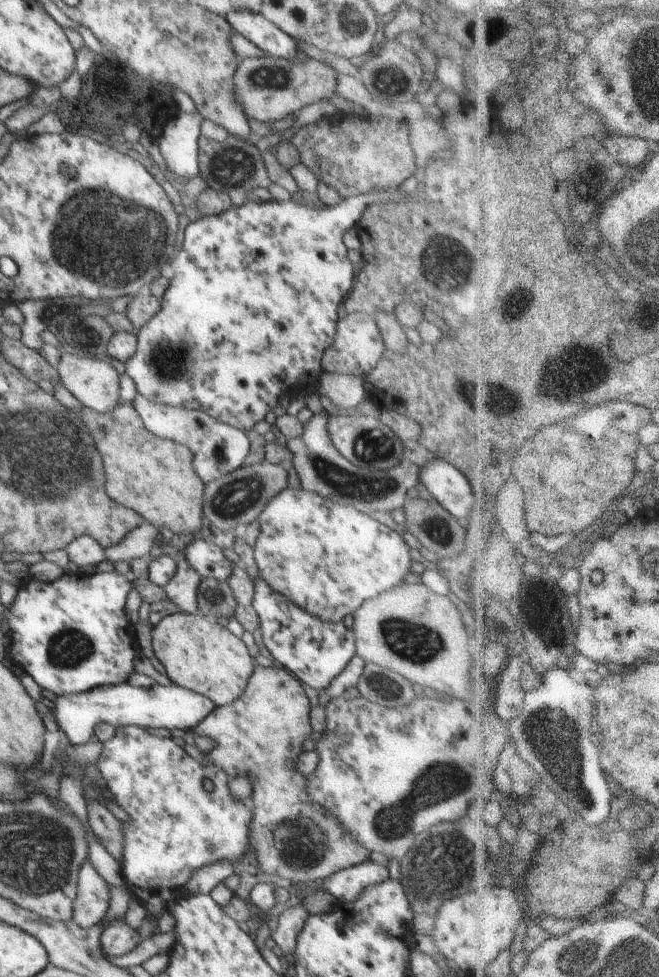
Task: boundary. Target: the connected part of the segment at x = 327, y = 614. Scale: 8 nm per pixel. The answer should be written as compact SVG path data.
M286 487L268 501L257 519L255 525L259 533L254 556L259 574L272 590L286 596L310 616L322 618L322 622L343 621L348 614L356 612L366 599L377 597L398 585L412 566L411 548L402 534L354 506L340 506L304 488Z

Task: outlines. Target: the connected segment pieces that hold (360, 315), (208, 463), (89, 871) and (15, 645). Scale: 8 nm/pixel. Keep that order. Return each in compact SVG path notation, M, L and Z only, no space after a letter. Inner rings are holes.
M363 311L347 313L337 320L334 342L324 351L321 365L326 372L358 375L359 377L368 376L368 372L376 368L385 349L374 315Z
M140 393L136 394L131 405L142 418L144 426L152 434L157 434L158 438L183 444L192 451L194 470L206 485L241 467L250 452L250 440L247 433L214 420L203 410L190 410L190 408L182 408L182 406L166 406L150 402L150 399L143 397Z
M90 860L82 866L78 878L78 894L74 898L72 921L82 928L98 925L110 906L108 883L94 869Z
M118 571L100 572L94 574L85 574L84 572L77 576L73 574L62 574L60 577L55 577L52 581L42 581L27 579L23 585L19 587L18 594L14 598L14 604L10 608L4 608L2 622L6 622L6 626L10 628L10 656L14 662L18 662L30 676L34 676L34 680L44 688L54 692L56 696L66 694L78 694L96 689L99 686L117 685L128 682L128 678L134 672L134 658L139 656L138 648L136 647L134 625L128 620L125 610L128 594L132 590L133 579L131 574L125 575Z

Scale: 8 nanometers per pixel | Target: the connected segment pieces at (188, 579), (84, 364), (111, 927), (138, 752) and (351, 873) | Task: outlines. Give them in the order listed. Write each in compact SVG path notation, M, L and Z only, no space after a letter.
M186 558L176 566L176 572L164 587L166 598L174 602L182 612L194 614L198 612L198 585L203 578L188 564Z
M66 351L60 357L57 366L61 383L75 396L84 407L106 414L114 410L120 399L119 374L112 368L108 358L96 358L90 355L77 356Z
M125 919L112 921L101 932L100 942L103 954L123 956L140 944L138 930L126 923Z
M120 726L120 728L115 729L116 733L114 737L103 743L102 752L97 760L98 770L100 770L102 778L104 778L108 790L110 790L110 794L114 796L116 803L128 814L128 818L130 818L128 822L123 823L125 841L124 856L122 859L123 866L121 870L126 885L133 891L139 902L145 907L145 910L150 912L150 914L154 914L152 926L154 926L154 933L156 933L159 932L156 926L156 922L159 920L158 914L165 911L166 902L168 900L180 896L180 891L185 887L186 882L190 880L190 876L192 876L196 870L200 870L200 868L204 868L204 866L208 866L208 864L212 864L212 862L220 862L220 860L228 860L228 862L237 865L240 858L245 855L244 852L246 852L246 848L248 848L248 846L250 847L248 836L250 836L250 820L252 820L251 805L242 802L242 800L236 800L236 798L232 796L232 792L230 792L230 788L228 788L229 778L220 768L210 765L203 766L197 760L190 757L184 749L171 738L155 736L154 734L150 734L147 729L137 726Z
M368 859L331 874L321 883L323 889L332 894L337 902L348 903L354 902L364 888L380 884L388 878L386 867Z

